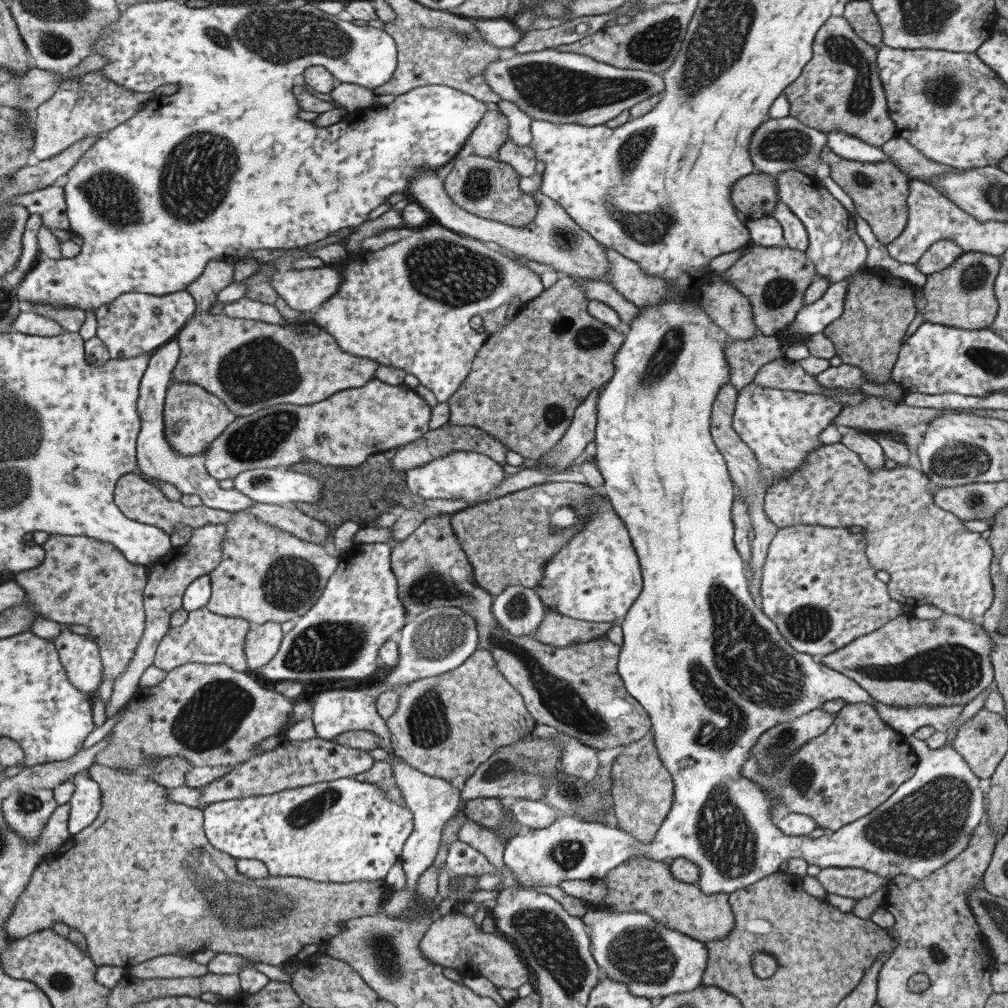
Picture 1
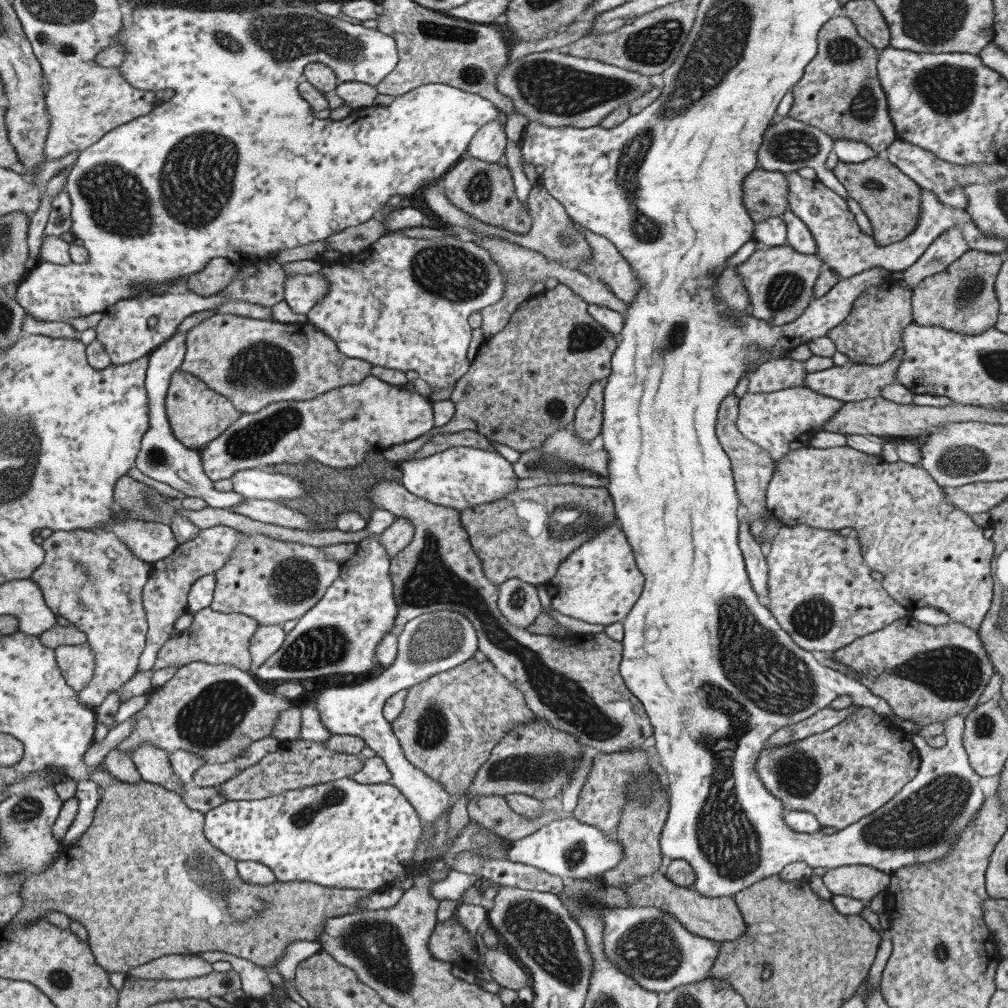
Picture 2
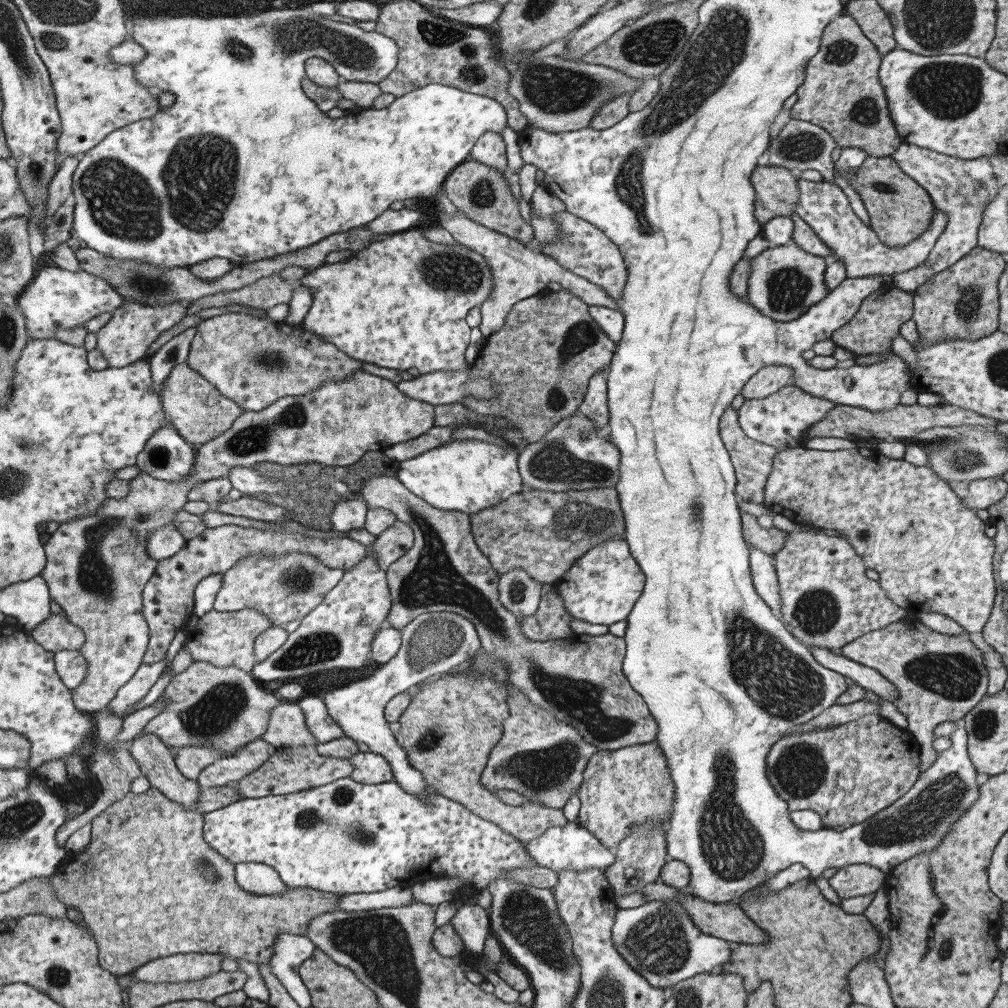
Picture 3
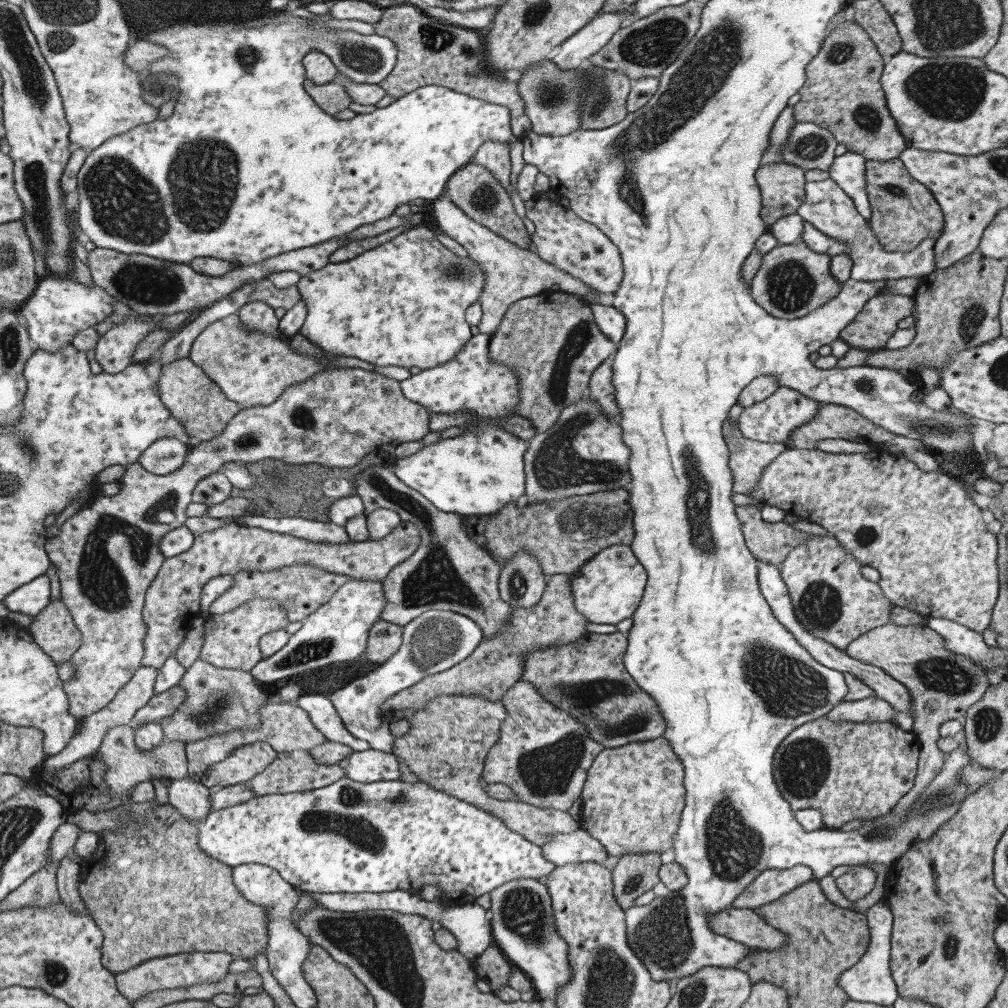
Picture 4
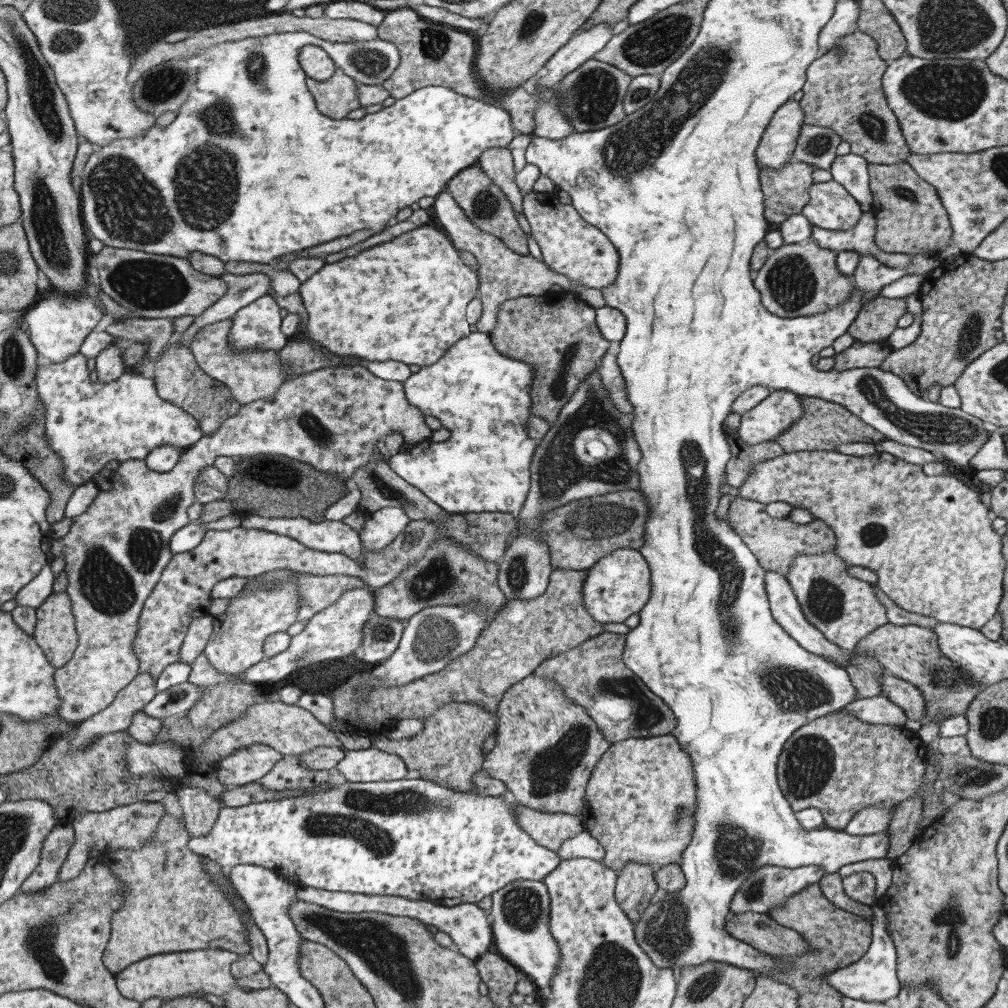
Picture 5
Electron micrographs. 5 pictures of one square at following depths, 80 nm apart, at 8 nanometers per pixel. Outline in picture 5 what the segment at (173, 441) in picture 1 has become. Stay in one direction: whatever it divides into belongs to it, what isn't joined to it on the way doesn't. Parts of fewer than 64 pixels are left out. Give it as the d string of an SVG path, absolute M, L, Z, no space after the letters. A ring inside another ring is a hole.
M172 340L167 349L159 355L155 362L153 382L156 393L161 400L177 405L186 414L198 419L199 432L202 435L211 434L227 418L233 416L240 404L232 397L228 388L225 388L219 381L211 380L197 364L190 348L185 345L178 345L177 340Z

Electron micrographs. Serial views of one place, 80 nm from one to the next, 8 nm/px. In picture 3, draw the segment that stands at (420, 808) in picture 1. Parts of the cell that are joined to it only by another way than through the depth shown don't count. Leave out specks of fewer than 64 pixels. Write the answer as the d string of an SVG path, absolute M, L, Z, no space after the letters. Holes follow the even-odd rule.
M450 612L420 614L400 629L400 637L400 647L397 649L397 652L386 663L381 664L380 668L375 669L370 676L363 678L363 680L357 680L355 684L351 682L349 686L331 690L331 692L327 692L325 696L321 697L325 703L327 714L329 714L337 723L337 726L344 732L344 736L359 741L360 743L365 743L368 746L368 752L359 751L348 758L352 766L352 771L349 776L351 780L361 784L379 784L393 780L404 791L415 795L422 803L430 803L428 802L428 796L431 793L435 793L434 790L424 782L420 772L408 763L405 751L396 743L393 727L383 719L385 718L383 710L385 704L387 704L395 694L406 691L413 685L419 685L428 681L434 678L434 676L447 673L471 659L475 650L480 648L480 638L477 636L474 626L466 618Z

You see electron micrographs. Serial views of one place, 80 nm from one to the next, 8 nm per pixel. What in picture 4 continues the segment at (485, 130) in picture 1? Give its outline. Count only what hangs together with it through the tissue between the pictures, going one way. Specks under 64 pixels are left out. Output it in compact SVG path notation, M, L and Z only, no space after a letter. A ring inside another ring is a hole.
M485 140L478 146L477 152L472 156L471 162L486 168L491 176L509 194L509 150L505 142L498 140Z

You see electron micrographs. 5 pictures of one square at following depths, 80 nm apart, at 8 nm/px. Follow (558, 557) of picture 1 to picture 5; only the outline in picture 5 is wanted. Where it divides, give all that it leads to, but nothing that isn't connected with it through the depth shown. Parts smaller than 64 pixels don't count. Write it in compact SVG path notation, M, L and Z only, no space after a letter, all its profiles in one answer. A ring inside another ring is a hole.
M617 548L609 553L605 553L593 567L586 570L585 579L583 579L582 595L584 607L587 612L600 623L607 622L624 622L624 620L635 614L643 608L650 595L649 568L647 568L646 560L641 556L638 550L631 548Z

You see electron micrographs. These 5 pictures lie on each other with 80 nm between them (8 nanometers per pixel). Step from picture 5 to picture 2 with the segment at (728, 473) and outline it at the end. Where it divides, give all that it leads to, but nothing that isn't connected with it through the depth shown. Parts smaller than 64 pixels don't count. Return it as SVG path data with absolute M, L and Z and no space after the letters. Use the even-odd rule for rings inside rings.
M730 392L728 396L723 398L719 403L719 408L717 409L716 421L715 421L715 438L719 442L719 446L730 462L731 466L731 476L733 476L734 487L736 498L742 509L742 512L748 517L749 521L762 519L766 522L763 531L760 532L759 536L755 536L760 549L764 556L767 554L768 548L770 547L770 542L772 538L776 535L779 530L779 526L772 521L765 519L762 514L767 510L765 509L765 494L766 486L772 476L773 464L767 456L765 450L761 450L759 446L755 446L753 442L749 442L747 438L744 438L735 426L736 416L738 415L738 399L735 398L733 392Z

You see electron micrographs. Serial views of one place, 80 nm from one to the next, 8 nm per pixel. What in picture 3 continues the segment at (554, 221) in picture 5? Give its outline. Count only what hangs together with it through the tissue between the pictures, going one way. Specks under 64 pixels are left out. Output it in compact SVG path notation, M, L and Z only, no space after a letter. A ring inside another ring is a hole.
M563 209L552 220L559 226L559 236L552 243L543 243L537 252L551 257L559 266L599 287L611 299L621 296L626 281L626 268L619 249L586 220Z

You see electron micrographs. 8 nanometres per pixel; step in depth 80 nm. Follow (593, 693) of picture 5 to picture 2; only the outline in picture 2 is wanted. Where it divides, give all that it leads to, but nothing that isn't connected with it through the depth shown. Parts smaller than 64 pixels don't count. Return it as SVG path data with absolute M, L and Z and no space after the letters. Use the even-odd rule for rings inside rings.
M381 480L371 485L367 490L367 498L371 498L371 502L379 509L389 510L395 519L406 518L414 528L410 543L389 561L389 577L396 606L396 629L424 612L457 612L474 628L478 650L523 695L528 710L535 717L545 719L553 728L574 736L580 745L591 752L614 753L621 748L637 749L650 741L652 726L649 718L640 700L628 691L618 671L622 657L619 641L609 638L604 632L591 635L573 633L557 639L548 635L529 634L526 629L509 624L497 608L498 587L483 578L481 564L461 526L457 510L431 504L411 495L405 487L391 480Z

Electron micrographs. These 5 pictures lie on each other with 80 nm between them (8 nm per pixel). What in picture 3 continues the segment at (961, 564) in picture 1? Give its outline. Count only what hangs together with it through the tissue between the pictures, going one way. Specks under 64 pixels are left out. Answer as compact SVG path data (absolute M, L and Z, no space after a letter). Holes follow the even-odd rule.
M805 447L787 448L779 451L773 458L773 466L764 484L764 507L774 514L781 514L794 523L808 525L825 530L836 530L863 560L865 567L879 575L879 586L885 591L887 598L893 604L905 609L911 614L917 612L936 612L954 620L961 628L969 632L981 632L986 623L989 611L995 596L995 583L993 582L992 556L994 553L994 540L987 537L983 530L986 523L981 521L974 510L969 510L959 500L959 489L947 484L939 476L935 476L927 466L914 466L905 460L891 460L887 456L871 451L865 447L850 450L835 450L834 452L821 452L808 450Z

